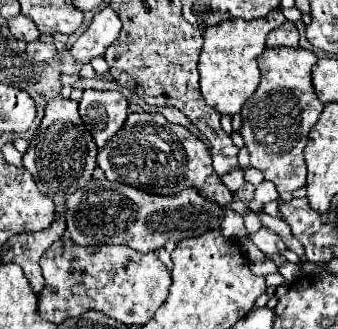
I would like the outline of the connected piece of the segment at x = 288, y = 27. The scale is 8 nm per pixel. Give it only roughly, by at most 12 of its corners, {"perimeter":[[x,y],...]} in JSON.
{"perimeter":[[286,20],[268,34],[266,46],[298,46],[296,24]]}

